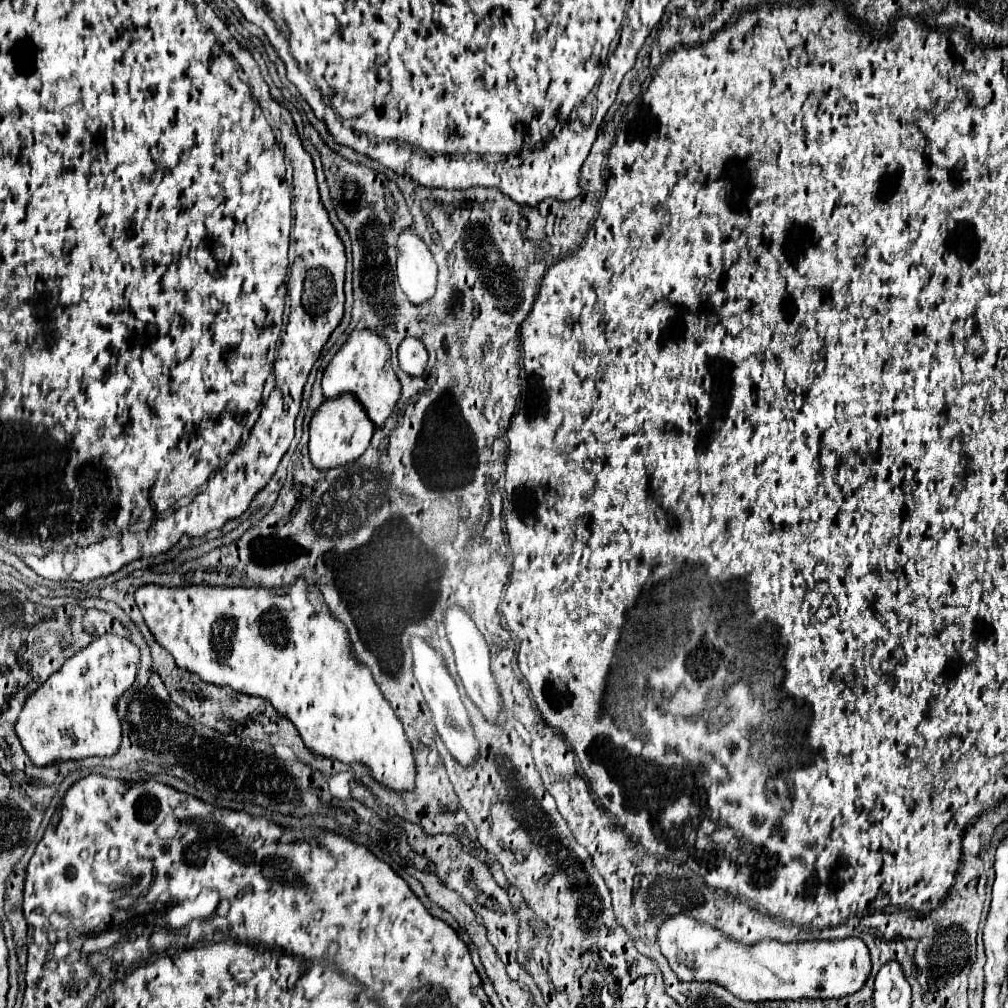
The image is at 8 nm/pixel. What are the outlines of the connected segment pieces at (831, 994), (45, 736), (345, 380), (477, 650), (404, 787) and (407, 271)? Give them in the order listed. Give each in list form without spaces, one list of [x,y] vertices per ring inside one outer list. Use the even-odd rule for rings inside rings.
[[[679,913],[661,925],[657,943],[681,981],[713,981],[723,985],[741,1001],[753,1003],[773,999],[785,1001],[847,997],[859,991],[871,973],[869,949],[857,937],[839,941],[811,939],[793,943],[761,939],[753,945],[745,945],[723,937],[723,933],[707,921]]]
[[[103,635],[103,637],[95,639],[95,641],[91,641],[85,649],[77,651],[73,657],[69,657],[69,659],[61,665],[61,669],[55,671],[55,673],[41,685],[41,689],[37,689],[37,691],[25,701],[25,707],[21,709],[21,713],[19,713],[17,721],[15,721],[15,733],[17,733],[19,741],[21,741],[21,745],[25,747],[27,755],[31,757],[31,761],[33,761],[35,765],[47,765],[47,763],[53,763],[53,761],[57,761],[57,759],[73,759],[73,761],[79,761],[79,759],[85,759],[85,757],[111,757],[111,755],[115,755],[117,749],[119,749],[119,743],[121,743],[121,725],[119,725],[119,717],[117,717],[115,705],[117,705],[119,697],[133,685],[135,673],[137,673],[137,663],[139,663],[139,647],[137,647],[129,637],[119,637],[119,635]]]
[[[367,329],[353,331],[347,343],[339,349],[339,353],[335,353],[335,357],[331,359],[323,373],[325,397],[329,401],[341,395],[357,397],[357,401],[363,405],[375,427],[381,427],[393,413],[401,397],[401,383],[391,367],[389,357],[391,357],[389,347],[385,345],[385,339],[381,339],[377,333],[371,333]]]
[[[451,607],[445,613],[445,629],[447,629],[447,639],[455,651],[457,659],[457,673],[465,685],[467,695],[473,699],[473,703],[481,709],[485,719],[493,725],[503,725],[505,721],[505,709],[503,709],[503,699],[499,693],[499,685],[495,683],[495,677],[491,673],[491,661],[489,661],[489,647],[475,627],[475,623],[463,613],[459,607]]]
[[[303,579],[285,589],[143,585],[137,589],[135,599],[157,643],[173,655],[181,669],[197,673],[207,683],[227,685],[233,691],[269,699],[275,711],[295,725],[313,755],[341,763],[361,763],[379,785],[395,793],[415,789],[415,757],[403,725],[375,685],[371,671],[353,661],[347,631],[329,613],[317,587],[307,585]]]
[[[411,229],[399,235],[397,277],[399,285],[413,305],[433,299],[437,289],[437,263],[429,247]]]

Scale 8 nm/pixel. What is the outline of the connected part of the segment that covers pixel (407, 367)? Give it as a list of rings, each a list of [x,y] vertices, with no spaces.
[[[403,339],[403,343],[399,345],[399,367],[409,375],[421,375],[425,371],[427,349],[419,339]]]

